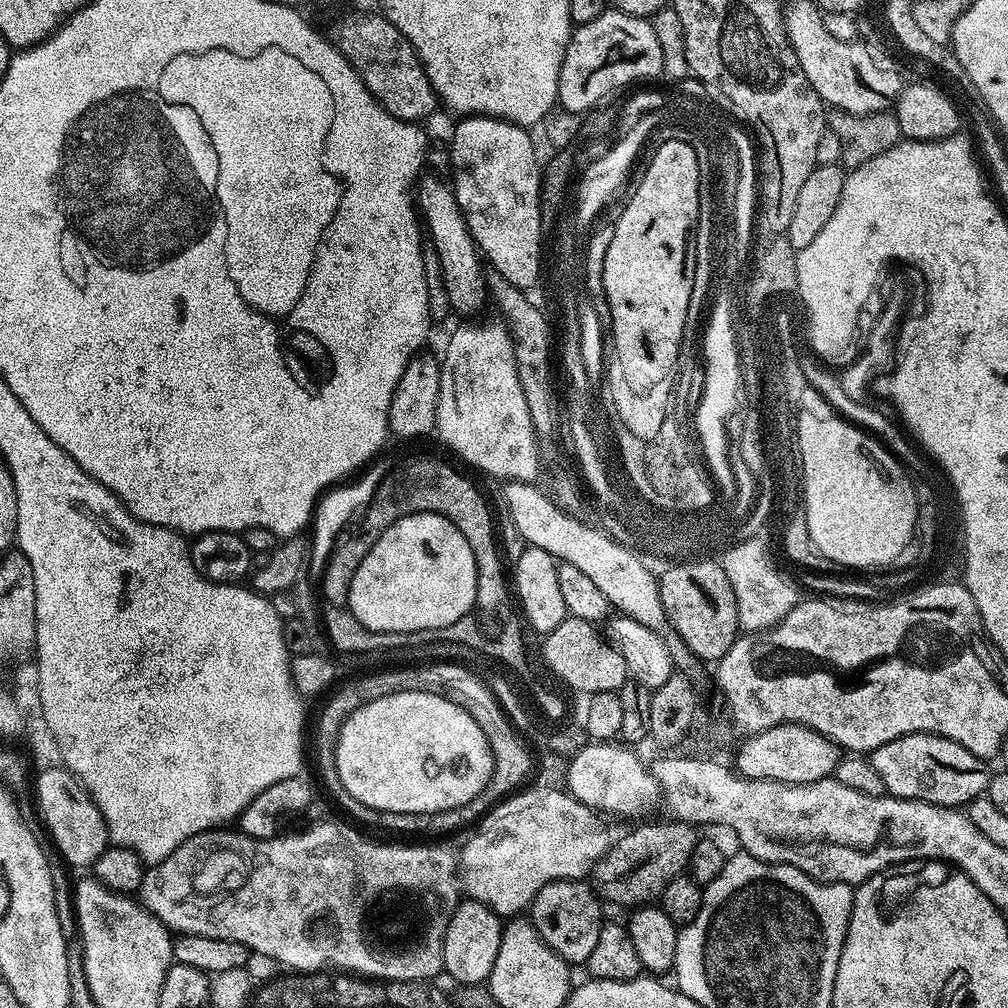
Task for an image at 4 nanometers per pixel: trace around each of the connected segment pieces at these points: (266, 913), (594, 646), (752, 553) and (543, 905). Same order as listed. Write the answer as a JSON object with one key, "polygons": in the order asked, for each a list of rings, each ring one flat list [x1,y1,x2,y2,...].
{"polygons":[[[316,824,313,828,308,828,305,832,300,832,297,836,284,836,285,834,277,834,271,840,258,840,251,845,252,849,248,852,248,877,241,882,240,885,232,884,232,876,228,873,228,868,232,872,236,872,240,868,240,864,236,860,232,860,228,864,228,855,232,852,232,836,228,830,209,830,200,832,197,836,191,836,186,842,182,842,182,846,178,846,178,850,174,850,174,854,170,854,162,862,151,865,144,874,144,886,142,889,142,903,161,920,169,930,176,934,187,934,190,936,205,936,206,938,226,938,230,942,242,942,249,950,258,954,270,954,270,958,274,958,277,965,286,967,288,970,295,970,300,974,313,974,319,968,324,968,327,964,333,964,336,970,347,970,349,973,359,974,363,977,375,978,379,981,389,982,393,980,423,980,431,981,432,976,441,975,444,959,442,958,442,946,444,945,444,935,446,934,446,926,442,926,442,922,434,924,430,928,428,940,424,940,420,944,420,948,412,954,408,954,408,960,404,960,404,966,400,970,386,966,378,960,372,960,370,954,366,952,366,948,360,942,360,932,358,932,358,918,360,912,366,904,366,900,376,894,376,890,380,890,382,886,378,886,380,882,392,880,390,884,412,884,412,886,424,886,426,882,426,890,430,892,428,896,440,896,442,894,442,906,450,906,446,908,453,915,457,904,462,899,462,880,458,875,458,856,451,852,448,848,443,848,440,844,375,844,372,840,363,840,360,836,355,836,348,828,339,828,336,824]],[[568,616,553,632,543,637,544,660,548,663,549,670,566,687,573,688,576,692,584,692,583,694,619,693,621,686,628,683,630,679,626,658,622,658,617,648,605,642,601,633,600,636,596,633,596,628,597,625,593,621]],[[742,542,731,555,728,555,728,572,730,586,738,606,738,618,744,632,762,632,772,628,798,603,796,588,768,561,768,552,760,546,750,547]],[[555,880,532,899,530,919,540,937,553,948,569,965,583,965,590,958,594,945,598,943,601,897,592,893,592,888,584,880]]]}

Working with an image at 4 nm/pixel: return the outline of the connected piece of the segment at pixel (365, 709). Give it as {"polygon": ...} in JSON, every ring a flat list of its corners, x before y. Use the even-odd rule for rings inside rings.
{"polygon":[[434,692,390,693,361,705,345,718,341,727,336,762,342,786,358,802,376,811,425,817,478,798,494,770,490,743,465,705]]}

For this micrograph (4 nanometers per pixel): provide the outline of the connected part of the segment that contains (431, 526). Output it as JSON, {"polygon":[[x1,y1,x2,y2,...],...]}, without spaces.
{"polygon":[[415,512,394,522,394,526,374,542,374,550,362,558,362,566,358,566,358,574,354,574,350,582,346,607,362,626,375,632,414,632,450,626,466,615,475,602,476,567,470,542,462,538,458,526,445,516]]}

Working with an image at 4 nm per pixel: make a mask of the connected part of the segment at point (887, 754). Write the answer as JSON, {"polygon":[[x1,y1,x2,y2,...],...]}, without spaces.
{"polygon":[[912,732,878,746,870,754,874,770,882,777,884,791,900,800,921,800,942,808,959,809,974,798,985,795,992,777,989,765,980,756,970,754,966,746,933,736,930,732]]}

